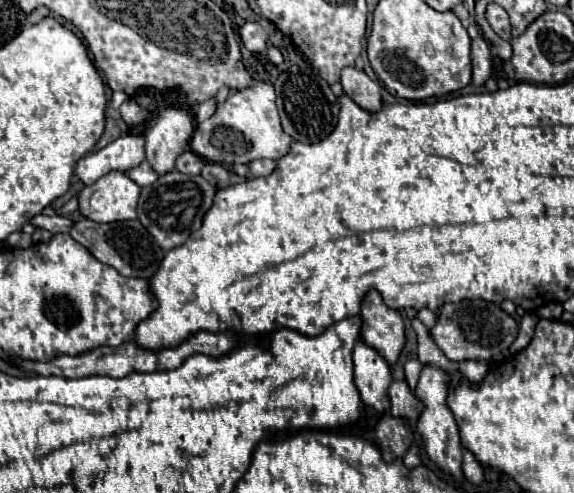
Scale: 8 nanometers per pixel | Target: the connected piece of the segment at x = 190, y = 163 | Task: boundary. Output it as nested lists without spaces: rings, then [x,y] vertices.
[[[184,151],[176,159],[176,171],[186,173],[186,175],[200,175],[202,167],[204,167],[204,159],[196,157],[196,153],[192,153],[192,151]]]

